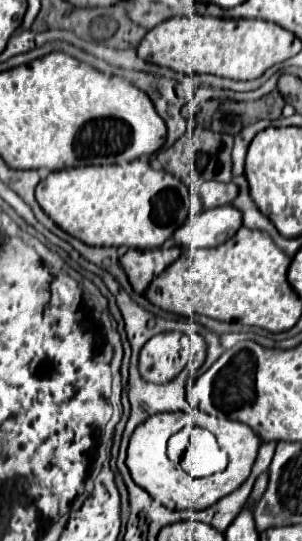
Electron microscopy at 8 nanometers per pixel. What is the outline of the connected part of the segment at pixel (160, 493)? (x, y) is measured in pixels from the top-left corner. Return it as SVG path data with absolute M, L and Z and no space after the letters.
M223 418L221 428L213 426L213 422L211 422L211 432L215 434L219 446L229 454L229 466L221 474L213 474L213 476L207 476L207 478L191 478L187 472L183 472L173 462L169 462L167 450L163 454L163 448L161 448L161 452L155 452L153 458L147 456L145 454L145 422L143 422L141 426L135 428L135 432L129 440L127 466L131 470L131 476L135 478L135 482L143 490L147 490L151 494L151 498L155 502L163 504L165 508L171 508L171 510L205 510L205 508L213 506L225 494L231 494L233 490L237 490L237 486L241 486L241 482L245 482L245 478L249 478L253 462L255 462L259 446L261 446L261 438L257 434L253 434L253 430L249 426L245 426L241 422L233 422L229 418Z

